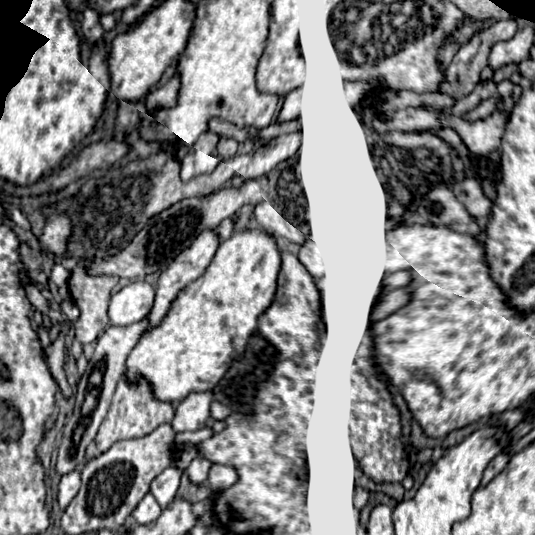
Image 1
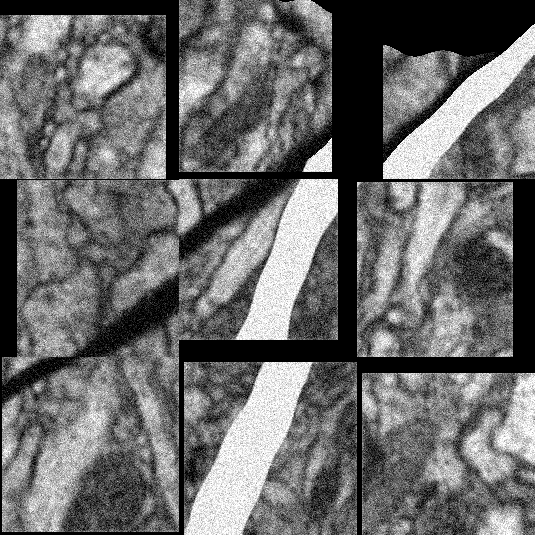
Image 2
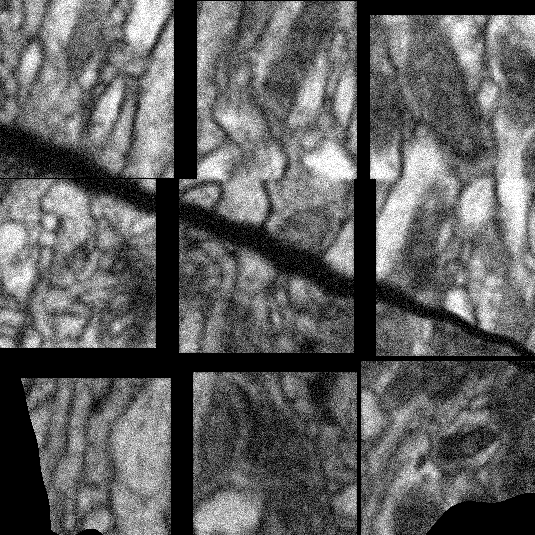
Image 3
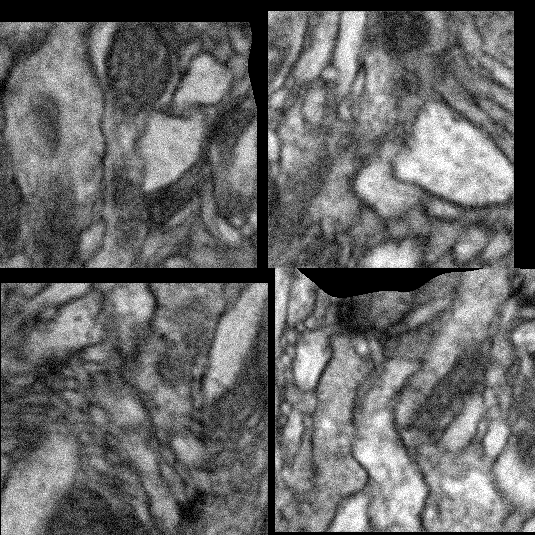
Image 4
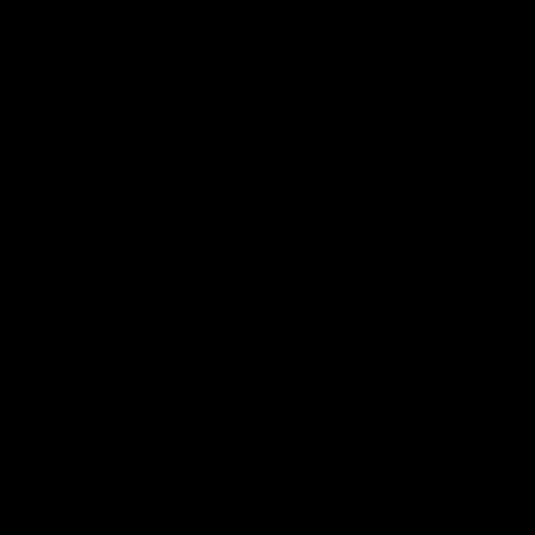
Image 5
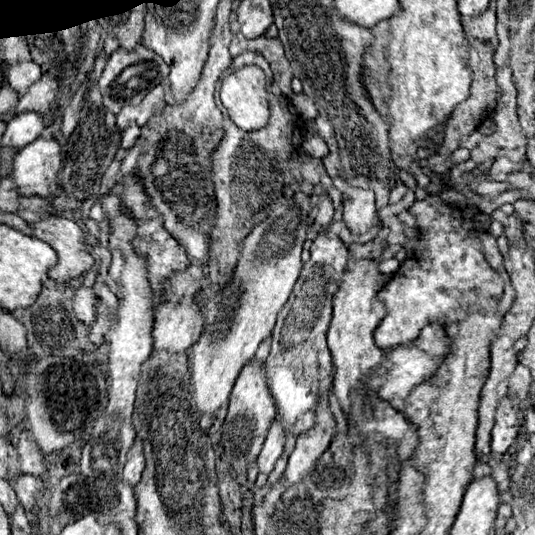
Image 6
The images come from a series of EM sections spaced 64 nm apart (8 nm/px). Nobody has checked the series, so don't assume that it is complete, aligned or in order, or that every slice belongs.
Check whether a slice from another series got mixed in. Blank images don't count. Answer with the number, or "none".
1

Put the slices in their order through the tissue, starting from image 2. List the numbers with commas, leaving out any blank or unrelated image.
2, 4, 3, 6

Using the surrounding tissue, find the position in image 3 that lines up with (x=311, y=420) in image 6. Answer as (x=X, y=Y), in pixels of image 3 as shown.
(x=305, y=141)

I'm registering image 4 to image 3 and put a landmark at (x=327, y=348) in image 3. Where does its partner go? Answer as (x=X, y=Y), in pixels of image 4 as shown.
(x=215, y=499)

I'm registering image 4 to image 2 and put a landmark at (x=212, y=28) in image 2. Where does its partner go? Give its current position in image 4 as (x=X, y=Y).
(x=419, y=310)

